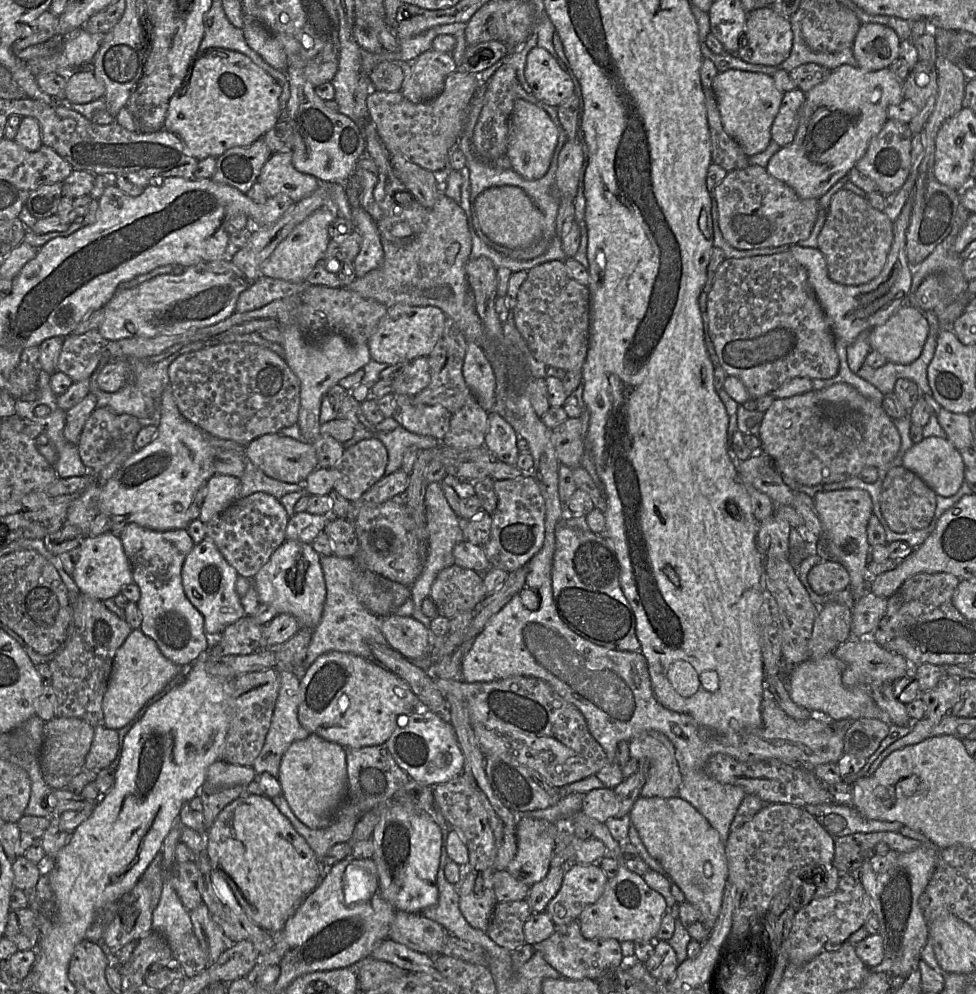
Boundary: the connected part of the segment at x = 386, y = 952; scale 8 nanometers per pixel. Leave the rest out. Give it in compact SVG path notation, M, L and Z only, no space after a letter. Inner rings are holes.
M390 938L380 942L372 951L371 957L395 964L407 972L435 972L433 956L412 950Z

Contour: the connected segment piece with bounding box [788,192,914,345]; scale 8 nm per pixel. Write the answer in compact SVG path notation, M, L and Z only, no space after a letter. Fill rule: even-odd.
M911 192L899 216L893 222L893 242L882 271L877 277L861 285L834 282L829 277L826 259L818 248L789 246L789 252L807 271L808 282L829 321L835 341L851 344L861 332L885 323L901 304L906 303L914 270L908 262L906 252L907 230L913 208L914 197Z

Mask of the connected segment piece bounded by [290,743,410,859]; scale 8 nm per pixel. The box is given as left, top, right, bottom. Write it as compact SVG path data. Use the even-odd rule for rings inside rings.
M386 743L362 748L345 748L345 754L348 798L334 820L322 829L311 829L298 818L290 822L319 859L323 858L333 845L348 842L359 819L376 805L390 799L399 788L410 780L408 774L393 759Z

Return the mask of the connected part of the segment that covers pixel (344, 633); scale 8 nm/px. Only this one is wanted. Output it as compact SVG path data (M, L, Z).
M320 555L320 563L326 586L326 599L321 620L313 629L312 640L303 661L304 668L307 669L319 656L331 651L371 658L371 643L381 645L388 643L380 628L382 617L369 612L353 590L357 562L353 558Z

